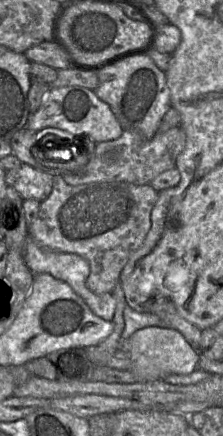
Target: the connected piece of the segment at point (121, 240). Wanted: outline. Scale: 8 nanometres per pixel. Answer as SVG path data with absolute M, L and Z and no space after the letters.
M60 175L53 176L53 189L47 199L41 202L40 211L37 219L29 225L29 236L42 248L51 251L73 253L86 259L90 266L90 273L86 280L86 286L89 290L96 294L112 293L113 289L119 282L120 274L126 265L131 254L136 251L144 242L151 226L151 212L158 199L159 192L156 191L150 184L136 185L127 182L98 182L90 184L82 184L71 186L67 184Z

